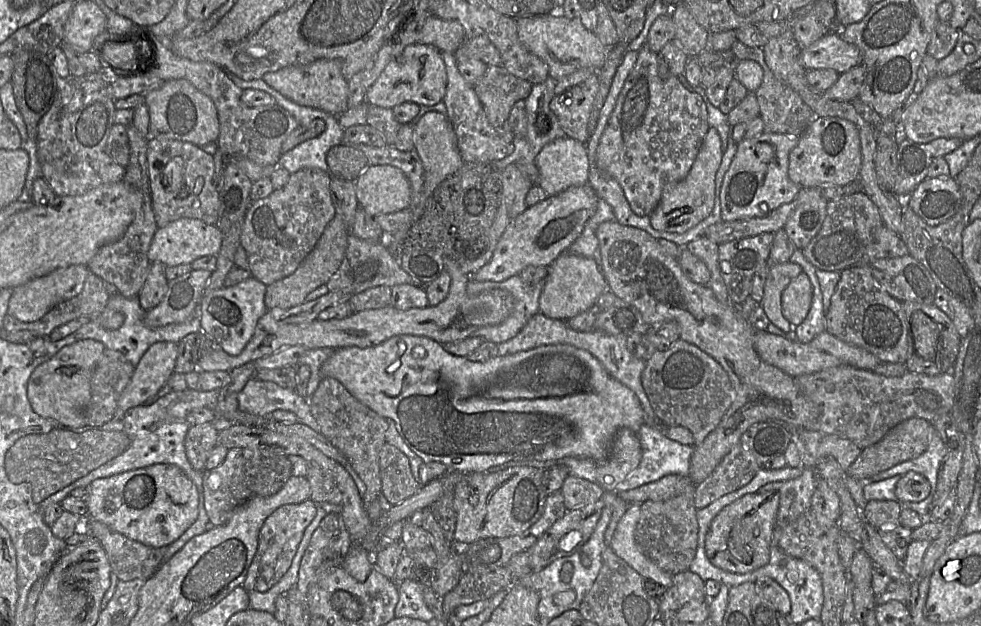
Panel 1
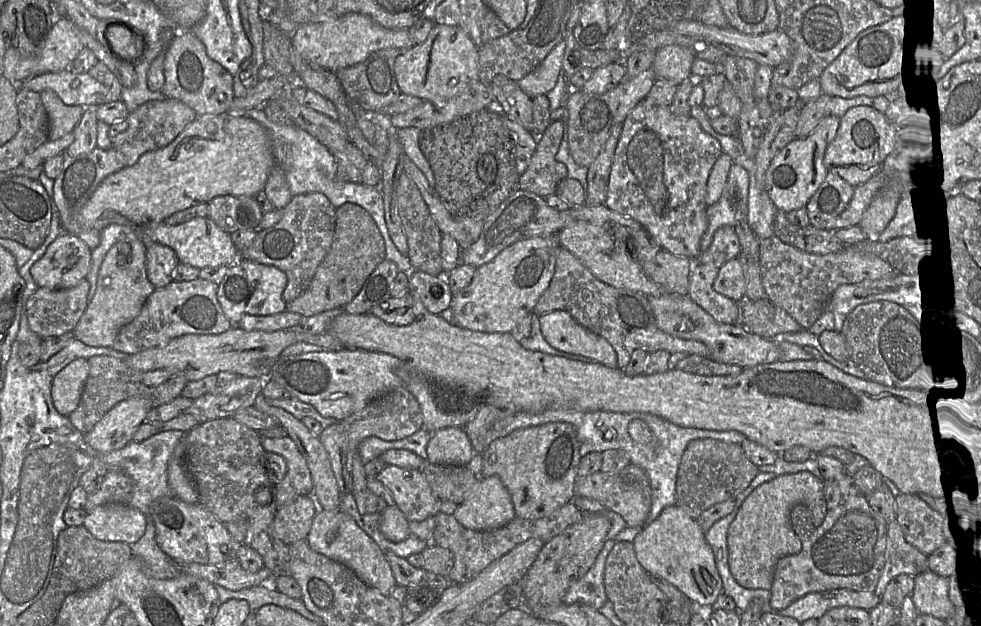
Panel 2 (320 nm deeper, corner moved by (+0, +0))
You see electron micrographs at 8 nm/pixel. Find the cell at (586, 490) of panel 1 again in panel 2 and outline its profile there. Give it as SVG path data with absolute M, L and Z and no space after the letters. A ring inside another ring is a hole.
M631 462L617 472L597 471L579 475L575 483L576 495L599 501L606 510L612 510L622 516L630 527L646 525L652 503L650 482L645 470Z

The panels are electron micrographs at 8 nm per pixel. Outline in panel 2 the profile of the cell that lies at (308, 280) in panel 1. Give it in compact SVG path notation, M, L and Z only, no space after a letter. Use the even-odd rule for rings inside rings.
M345 203L335 209L335 217L335 232L328 254L318 266L309 287L286 304L287 312L308 318L328 310L343 310L360 292L376 267L386 259L384 238L364 208Z

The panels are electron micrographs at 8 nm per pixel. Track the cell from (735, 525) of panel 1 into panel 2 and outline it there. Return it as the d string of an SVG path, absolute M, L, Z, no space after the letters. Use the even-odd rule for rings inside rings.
M808 471L782 474L758 486L743 501L727 531L729 569L740 586L747 589L770 589L777 561L801 551L801 541L790 522L791 509L797 504L806 505L811 511L813 525L820 526L826 515L824 481Z

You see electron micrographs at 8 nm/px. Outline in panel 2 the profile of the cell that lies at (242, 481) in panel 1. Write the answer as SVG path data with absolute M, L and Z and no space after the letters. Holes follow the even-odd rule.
M287 435L279 438L261 437L266 452L281 455L287 463L287 472L283 480L272 486L276 509L280 509L293 498L312 495L311 474L307 462L295 442Z

